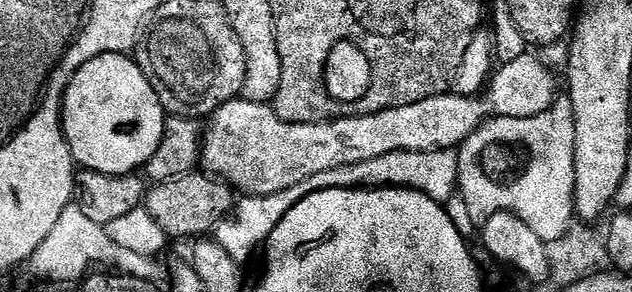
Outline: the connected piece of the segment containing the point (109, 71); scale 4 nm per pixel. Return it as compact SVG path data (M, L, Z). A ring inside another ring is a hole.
M122 52L101 54L81 70L69 82L63 96L63 133L76 165L88 172L100 172L110 176L129 176L138 173L153 158L163 137L165 109L157 98L155 87L139 66L138 59Z

